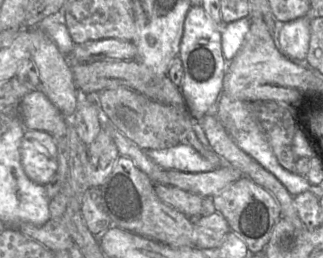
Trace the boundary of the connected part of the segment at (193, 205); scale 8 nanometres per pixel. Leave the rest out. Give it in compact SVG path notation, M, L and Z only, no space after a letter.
M155 183L155 192L164 203L174 207L191 219L204 214L205 197L174 186Z

